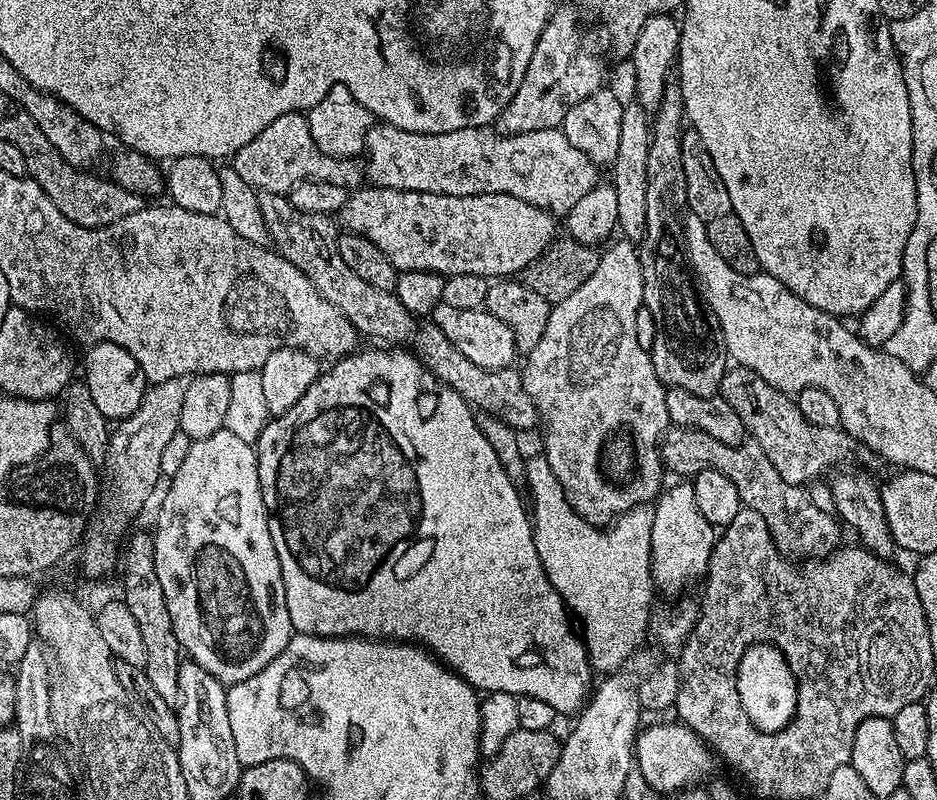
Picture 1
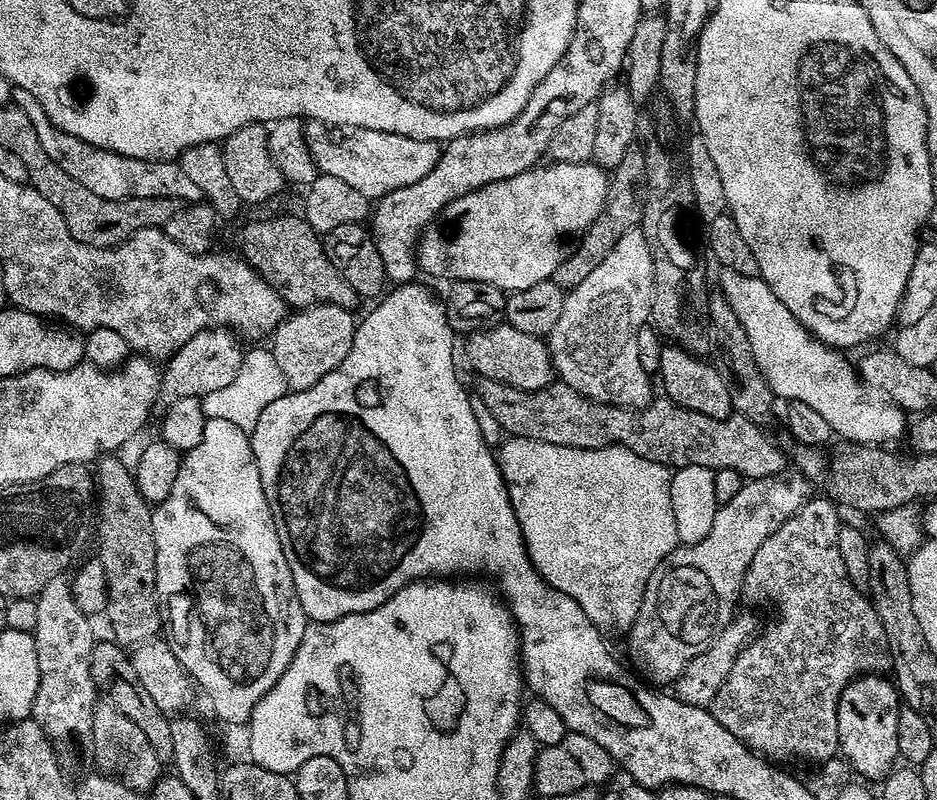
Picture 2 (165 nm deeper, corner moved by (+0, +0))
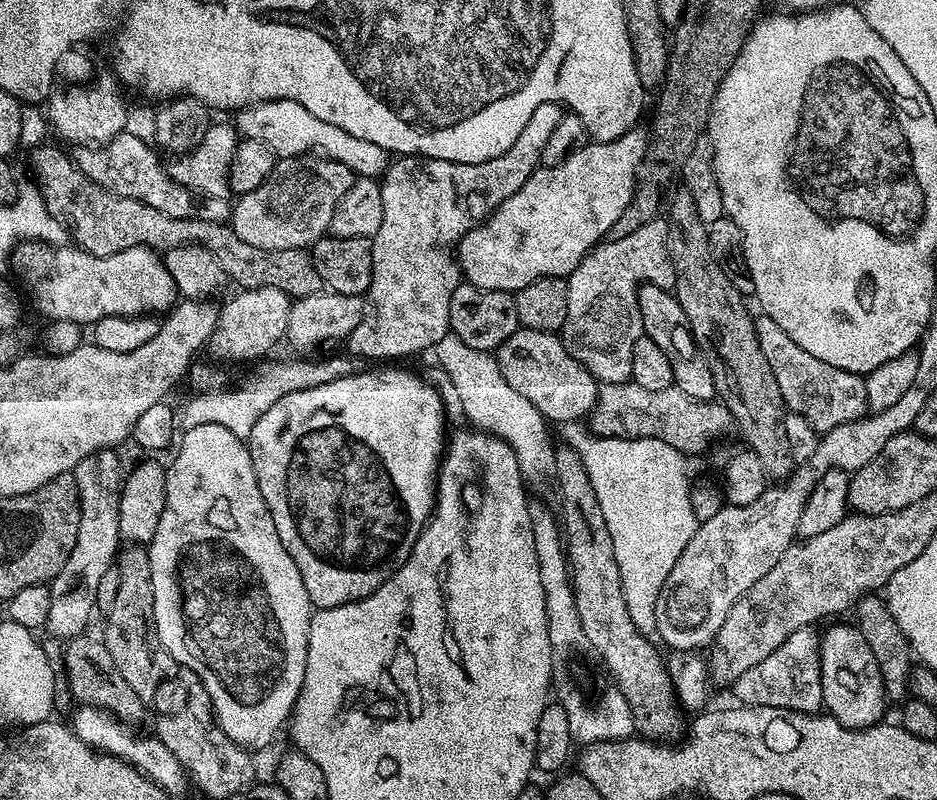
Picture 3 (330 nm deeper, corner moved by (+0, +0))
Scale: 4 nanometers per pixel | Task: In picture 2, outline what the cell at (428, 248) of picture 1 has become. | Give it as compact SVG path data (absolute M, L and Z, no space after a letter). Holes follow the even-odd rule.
M548 162L543 166L526 170L522 174L514 174L514 178L502 178L502 182L490 182L490 186L482 186L478 190L474 190L470 194L466 194L462 198L458 198L454 202L450 202L446 205L442 213L443 219L448 219L448 225L446 225L445 228L429 226L420 233L414 244L419 271L423 273L423 275L425 272L426 275L433 276L436 280L444 280L443 282L451 282L453 280L490 282L490 286L498 286L505 294L511 294L518 290L526 290L526 286L534 286L543 280L550 280L554 274L554 270L558 270L558 266L562 266L562 262L568 257L568 253L573 247L574 241L591 226L594 222L594 218L598 218L598 214L602 210L602 206L608 197L609 183L609 173L605 171L605 169L599 168L595 162L586 164Z

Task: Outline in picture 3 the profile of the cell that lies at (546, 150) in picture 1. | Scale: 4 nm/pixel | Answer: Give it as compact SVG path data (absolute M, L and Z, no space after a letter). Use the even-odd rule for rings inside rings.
M262 100L239 109L235 116L237 133L245 140L262 142L277 158L319 153L344 164L356 176L373 178L383 177L390 163L390 154L382 150L382 146L374 146L374 142L362 142L362 138L354 138L346 134L346 130L330 126L330 122L322 122L322 118L310 114L306 106L293 100Z

